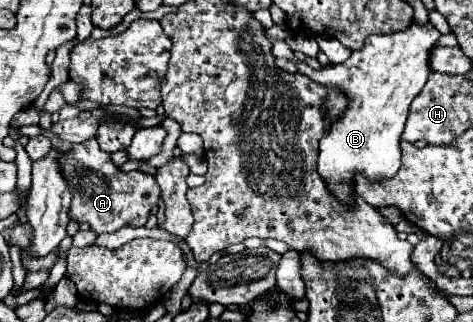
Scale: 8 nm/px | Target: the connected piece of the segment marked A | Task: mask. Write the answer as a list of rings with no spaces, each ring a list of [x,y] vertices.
[[[97,139],[71,145],[71,149],[63,151],[63,155],[59,157],[59,165],[63,177],[67,179],[67,185],[73,191],[69,217],[77,223],[89,223],[89,227],[97,235],[115,233],[127,225],[145,225],[151,209],[159,203],[159,185],[155,183],[153,175],[143,171],[123,173],[111,161],[111,153],[101,151]]]

